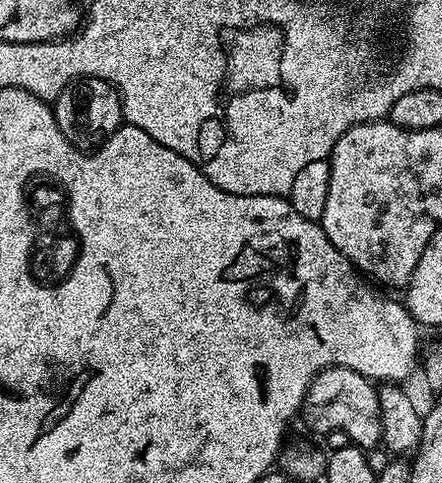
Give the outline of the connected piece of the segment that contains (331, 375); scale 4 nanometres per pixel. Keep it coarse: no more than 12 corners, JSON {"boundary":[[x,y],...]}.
{"boundary":[[327,368],[306,390],[302,421],[355,447],[381,443],[378,388]]}

